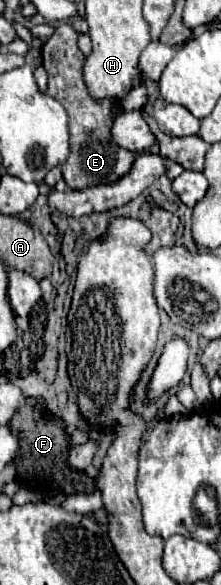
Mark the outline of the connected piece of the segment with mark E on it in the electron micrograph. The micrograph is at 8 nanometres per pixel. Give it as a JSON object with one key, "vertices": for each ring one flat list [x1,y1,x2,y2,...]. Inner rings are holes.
{"vertices":[[61,24,55,28,53,36,41,48,43,66,49,74,47,96,61,102,69,116,69,134,71,134,71,154,61,164,61,172,69,188,81,190,95,184,111,184,129,172,135,154,131,150,119,148,111,138,111,108,115,106,115,98,95,100,83,80,83,62,85,56,77,48,77,32,71,24],[73,44,73,48,71,48]]}

